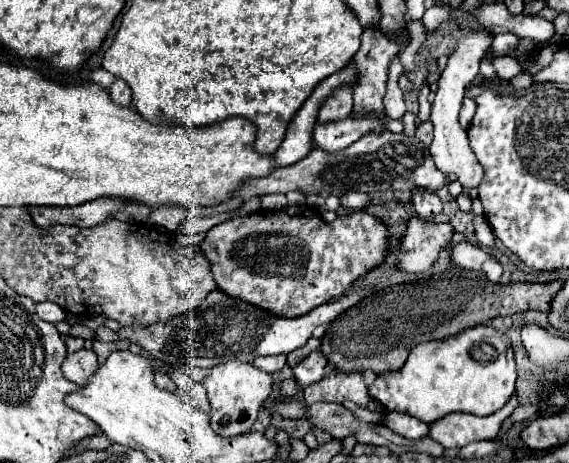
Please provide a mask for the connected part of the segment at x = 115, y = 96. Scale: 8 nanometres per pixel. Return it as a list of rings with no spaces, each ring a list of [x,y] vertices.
[[[116,79],[116,83],[114,83],[112,89],[110,89],[110,97],[112,97],[112,101],[114,101],[116,105],[120,105],[120,107],[130,107],[130,89],[128,89],[128,85],[126,85],[124,81]]]

